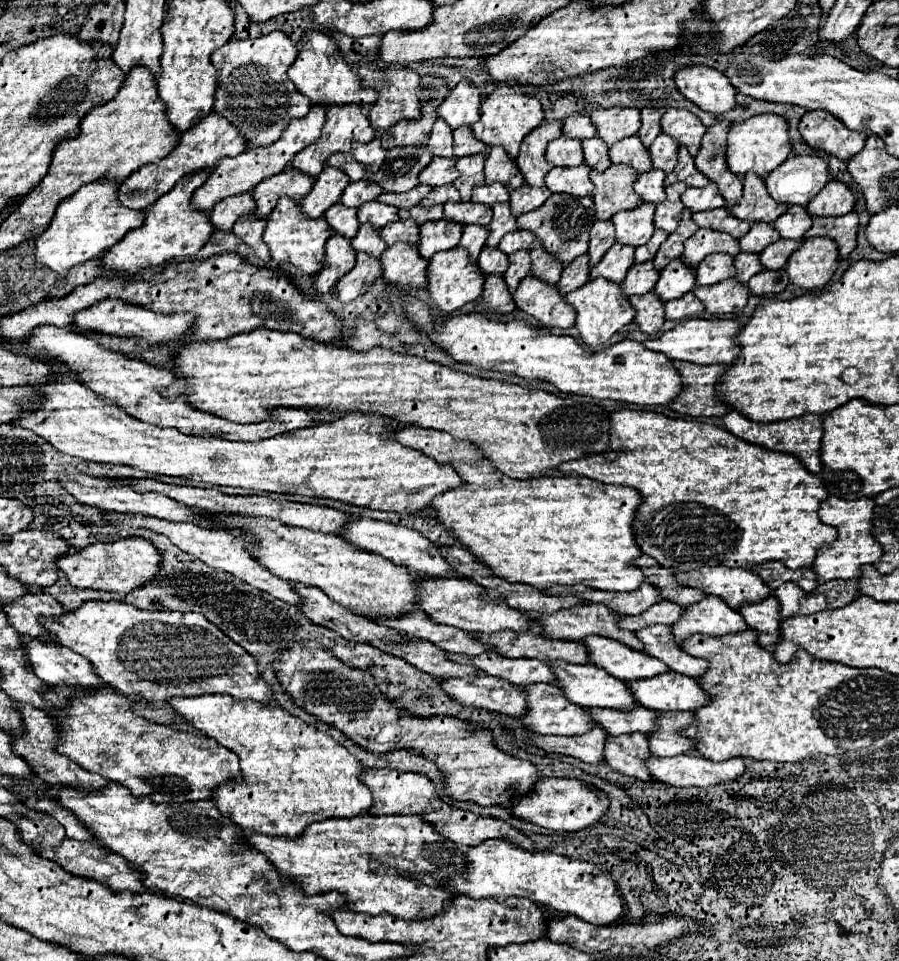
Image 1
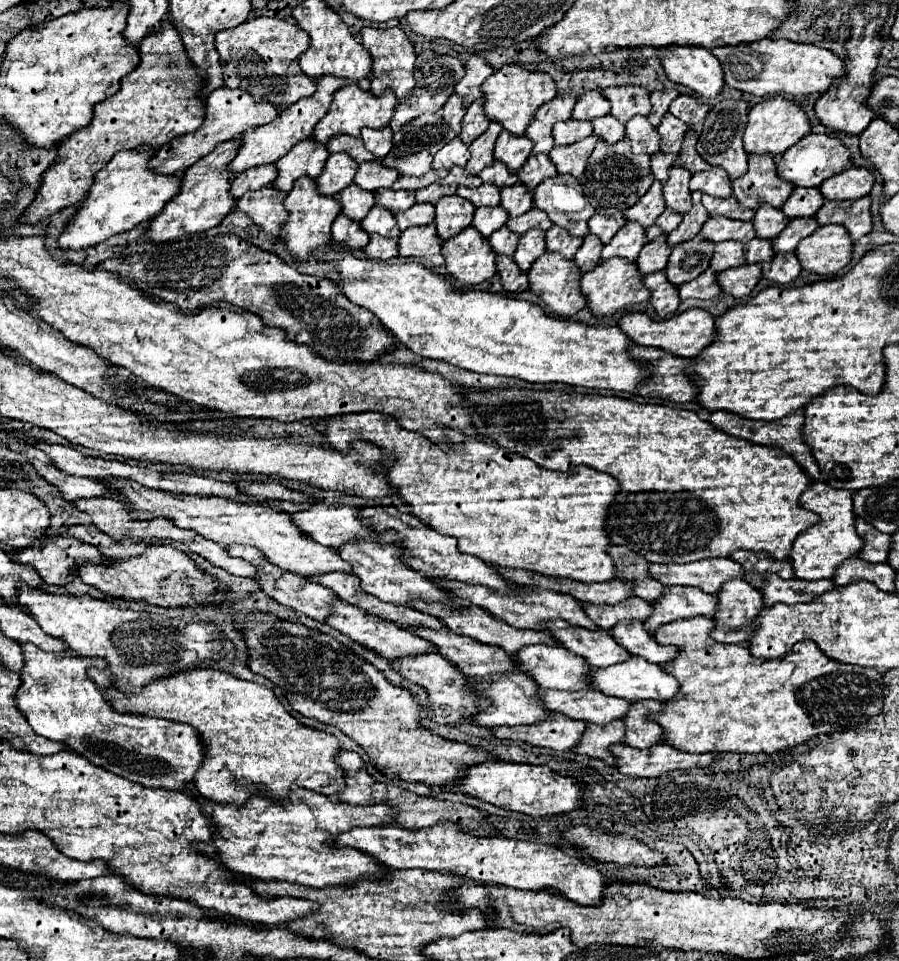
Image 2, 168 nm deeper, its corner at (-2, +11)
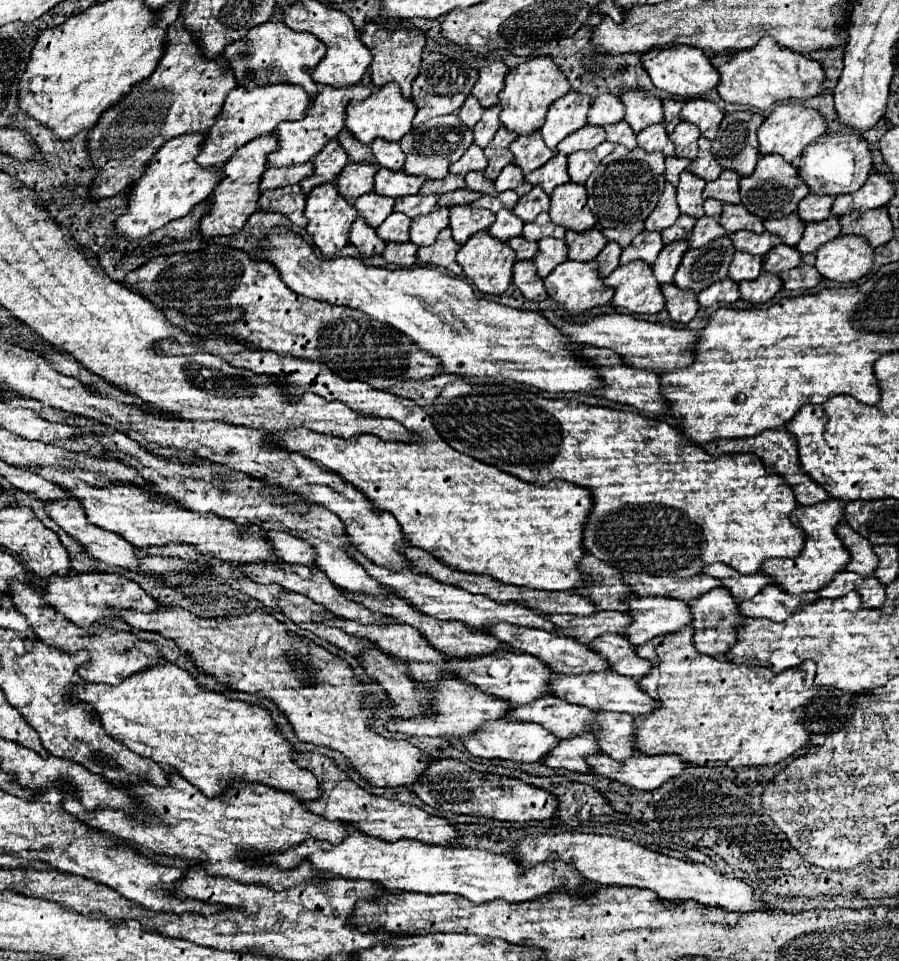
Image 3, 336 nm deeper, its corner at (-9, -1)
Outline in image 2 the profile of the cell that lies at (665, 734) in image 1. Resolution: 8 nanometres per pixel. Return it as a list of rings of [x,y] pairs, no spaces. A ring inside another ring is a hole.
[[[635,701],[633,709],[629,709],[629,717],[625,717],[625,743],[639,749],[649,749],[651,745],[661,743],[663,729],[653,719],[661,709],[665,709],[665,703],[661,701]]]

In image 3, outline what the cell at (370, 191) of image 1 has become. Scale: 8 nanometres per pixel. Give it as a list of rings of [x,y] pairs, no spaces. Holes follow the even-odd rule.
[[[380,169],[376,173],[376,185],[374,193],[386,195],[386,197],[406,197],[406,195],[416,195],[420,187],[424,185],[424,177],[418,175],[406,175],[404,171],[390,171],[390,169]]]

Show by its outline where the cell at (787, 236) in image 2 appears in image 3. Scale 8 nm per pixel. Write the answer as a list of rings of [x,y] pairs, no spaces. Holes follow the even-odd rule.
[[[830,215],[824,221],[818,223],[808,223],[806,231],[800,239],[800,243],[796,245],[796,249],[800,249],[800,253],[816,253],[824,243],[828,243],[830,239],[836,239],[840,235],[840,219],[836,215]]]

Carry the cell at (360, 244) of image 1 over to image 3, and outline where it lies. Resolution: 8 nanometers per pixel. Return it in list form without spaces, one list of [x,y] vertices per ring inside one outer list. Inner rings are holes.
[[[392,213],[392,215],[388,215],[388,219],[376,229],[376,233],[378,233],[386,243],[388,243],[388,241],[400,241],[400,243],[404,243],[404,241],[410,241],[410,235],[408,235],[410,223],[412,223],[412,219],[410,219],[408,215],[404,215],[404,213]]]

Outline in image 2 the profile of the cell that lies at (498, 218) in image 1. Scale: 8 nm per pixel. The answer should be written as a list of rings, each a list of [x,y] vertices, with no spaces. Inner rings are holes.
[[[523,183],[503,187],[501,189],[501,207],[509,213],[509,217],[519,217],[519,215],[527,213],[533,207],[531,191],[527,191]]]

